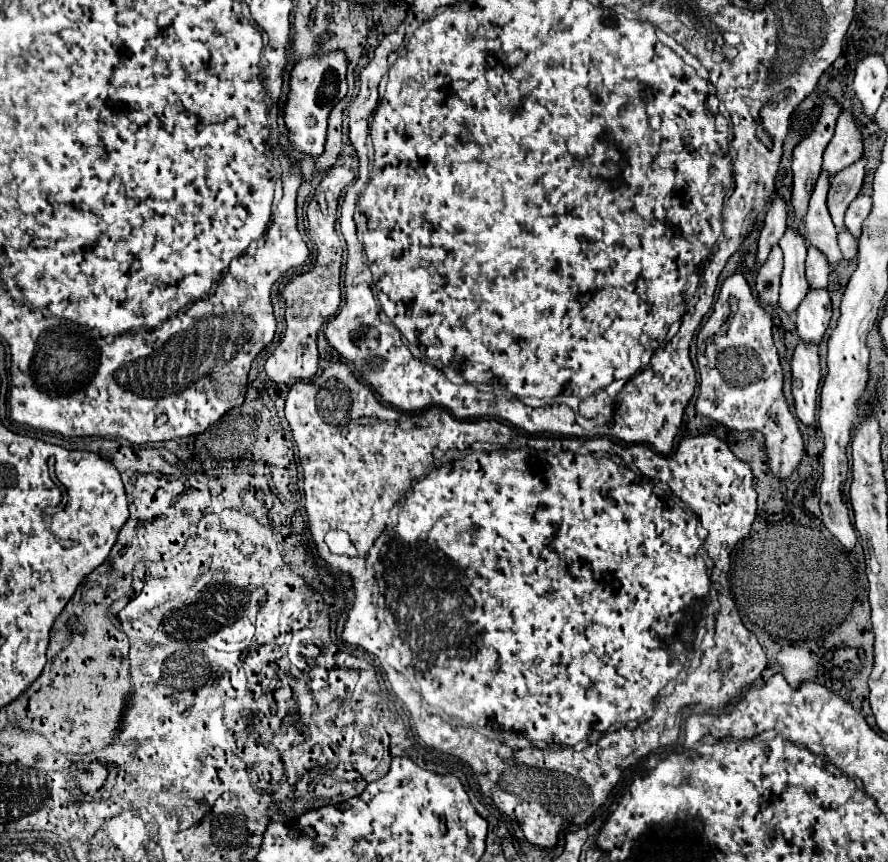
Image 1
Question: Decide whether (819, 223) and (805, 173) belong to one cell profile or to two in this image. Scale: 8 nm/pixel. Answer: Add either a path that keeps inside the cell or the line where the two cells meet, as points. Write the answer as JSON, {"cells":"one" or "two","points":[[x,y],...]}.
{"cells":"two","points":[[804,222],[805,215],[808,211],[808,204],[811,195],[813,194],[813,189],[815,188],[817,179],[819,178],[819,175],[822,172]]}

